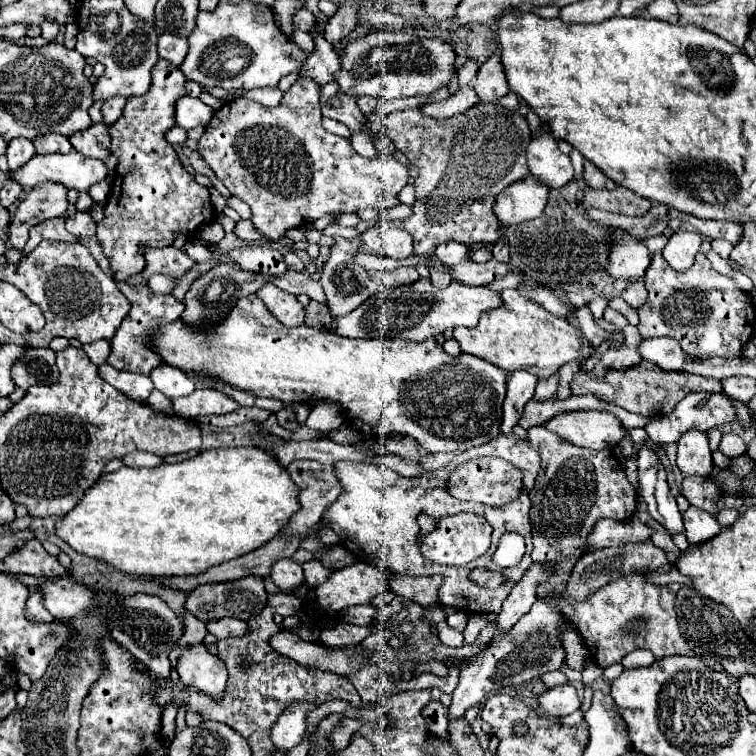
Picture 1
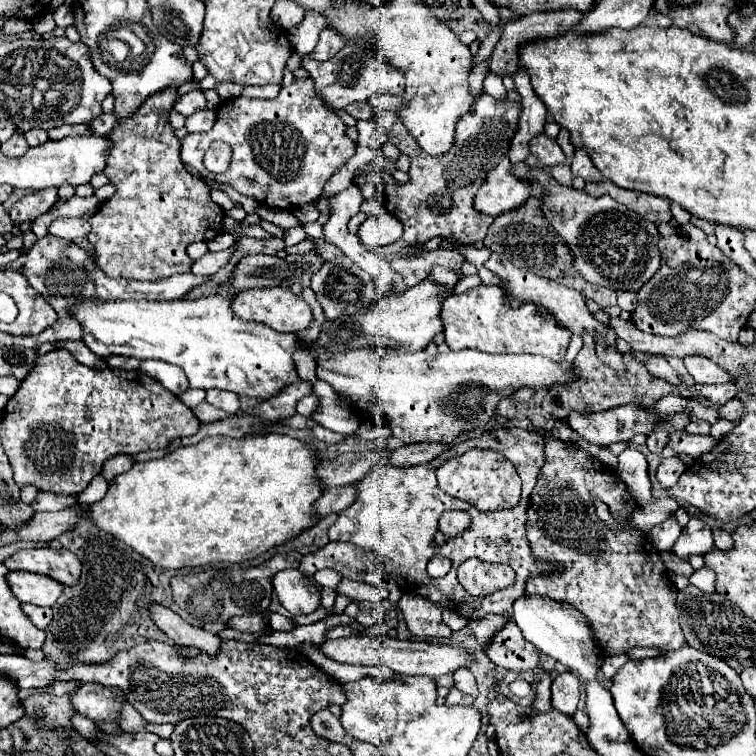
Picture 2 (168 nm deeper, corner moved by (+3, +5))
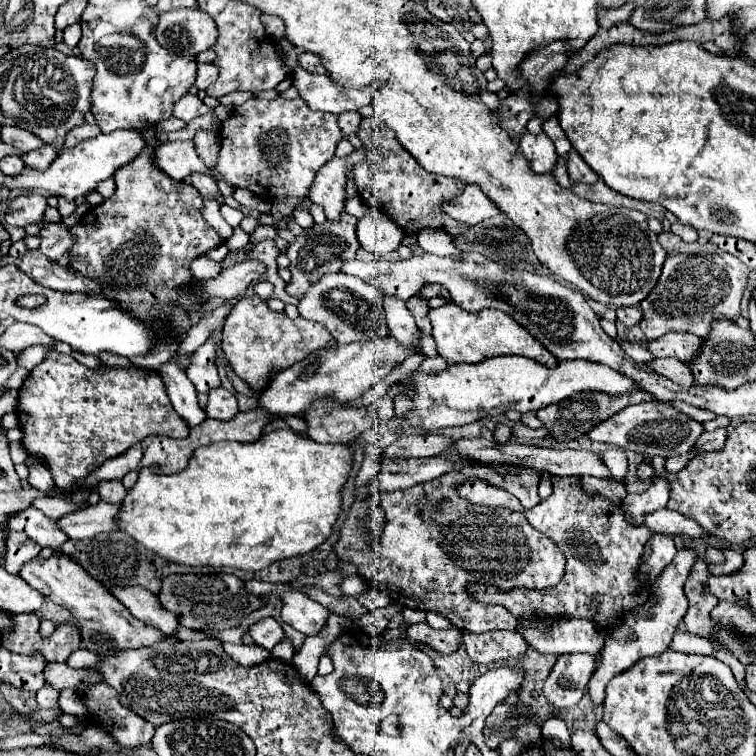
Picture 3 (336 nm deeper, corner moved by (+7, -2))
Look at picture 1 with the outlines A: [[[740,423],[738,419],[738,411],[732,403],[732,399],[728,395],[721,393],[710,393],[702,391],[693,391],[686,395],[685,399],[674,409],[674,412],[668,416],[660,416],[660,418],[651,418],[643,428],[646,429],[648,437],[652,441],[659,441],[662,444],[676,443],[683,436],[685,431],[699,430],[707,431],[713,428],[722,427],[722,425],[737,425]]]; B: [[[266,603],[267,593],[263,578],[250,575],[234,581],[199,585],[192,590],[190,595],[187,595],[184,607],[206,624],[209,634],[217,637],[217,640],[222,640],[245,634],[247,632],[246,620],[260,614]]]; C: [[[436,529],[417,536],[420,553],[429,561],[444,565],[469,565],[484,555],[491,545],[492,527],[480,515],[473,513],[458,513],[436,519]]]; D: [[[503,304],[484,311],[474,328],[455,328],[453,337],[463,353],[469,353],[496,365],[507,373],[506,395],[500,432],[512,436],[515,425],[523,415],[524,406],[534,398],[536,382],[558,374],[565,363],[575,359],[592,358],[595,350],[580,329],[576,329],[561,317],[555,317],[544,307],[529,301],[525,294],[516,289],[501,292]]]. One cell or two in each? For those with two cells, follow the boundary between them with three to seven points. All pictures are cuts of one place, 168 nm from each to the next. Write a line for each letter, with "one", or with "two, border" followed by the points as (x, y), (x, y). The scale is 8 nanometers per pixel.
A: one
B: two, border (244, 622), (234, 616), (223, 616), (214, 620), (208, 620), (205, 623)
C: one
D: two, border (507, 373), (512, 370), (522, 369), (527, 370), (537, 379)

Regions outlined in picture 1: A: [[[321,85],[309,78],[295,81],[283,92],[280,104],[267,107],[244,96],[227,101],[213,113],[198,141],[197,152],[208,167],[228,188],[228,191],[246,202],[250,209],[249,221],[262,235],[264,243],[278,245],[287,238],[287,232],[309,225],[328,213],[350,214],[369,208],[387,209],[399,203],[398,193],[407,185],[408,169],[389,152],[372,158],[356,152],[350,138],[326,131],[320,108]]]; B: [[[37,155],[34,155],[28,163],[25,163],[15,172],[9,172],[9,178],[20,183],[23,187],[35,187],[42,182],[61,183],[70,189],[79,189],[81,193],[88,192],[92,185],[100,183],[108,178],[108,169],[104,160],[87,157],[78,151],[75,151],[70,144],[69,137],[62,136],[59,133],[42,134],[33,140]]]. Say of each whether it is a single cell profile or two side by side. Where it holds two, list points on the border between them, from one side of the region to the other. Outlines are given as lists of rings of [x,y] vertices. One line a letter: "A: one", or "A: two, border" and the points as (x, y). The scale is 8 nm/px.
A: one
B: two, border (72, 150), (65, 153), (51, 152), (37, 155)

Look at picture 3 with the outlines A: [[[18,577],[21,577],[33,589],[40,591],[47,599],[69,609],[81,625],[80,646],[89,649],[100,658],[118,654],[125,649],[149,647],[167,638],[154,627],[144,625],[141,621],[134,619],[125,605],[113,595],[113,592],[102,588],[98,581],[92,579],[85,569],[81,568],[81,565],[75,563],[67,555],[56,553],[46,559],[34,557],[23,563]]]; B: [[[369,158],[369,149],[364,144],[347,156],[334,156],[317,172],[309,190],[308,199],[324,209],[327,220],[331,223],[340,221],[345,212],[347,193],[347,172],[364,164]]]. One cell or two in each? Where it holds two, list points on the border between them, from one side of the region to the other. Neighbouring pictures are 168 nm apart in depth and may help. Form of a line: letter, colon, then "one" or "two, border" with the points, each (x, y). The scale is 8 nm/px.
A: one
B: one

